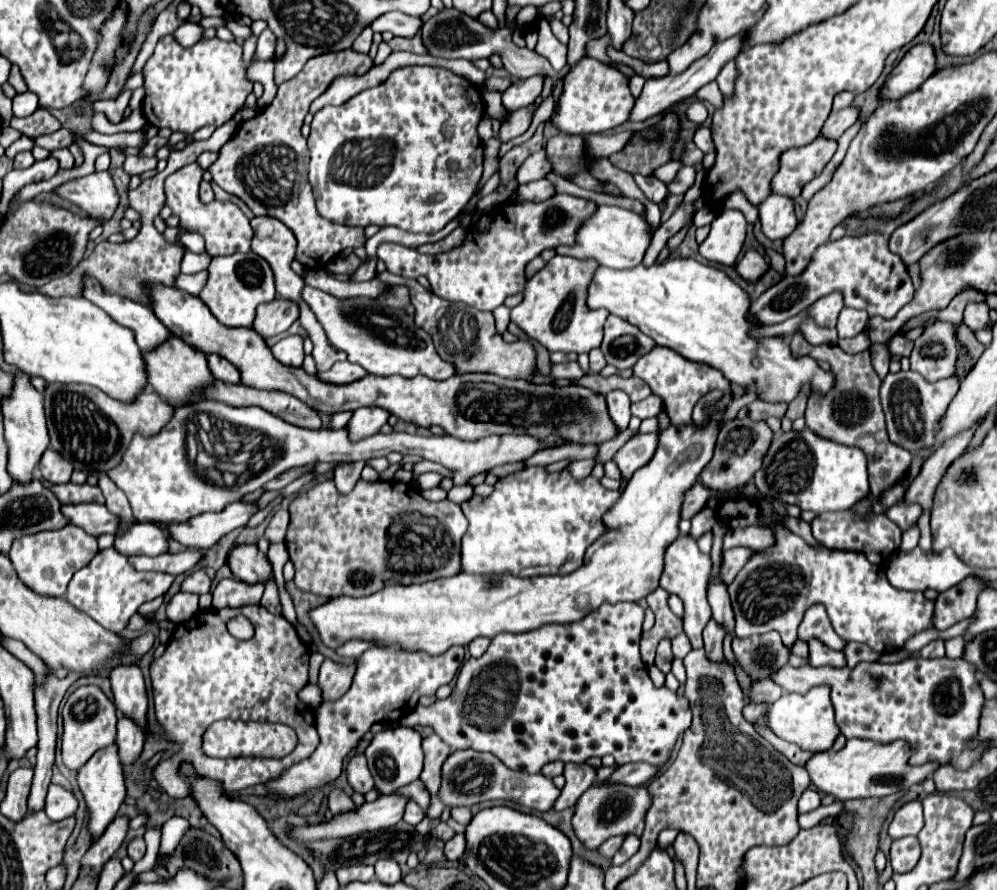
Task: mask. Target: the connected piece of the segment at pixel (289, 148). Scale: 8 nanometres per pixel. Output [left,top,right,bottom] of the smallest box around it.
[208,48,372,270]

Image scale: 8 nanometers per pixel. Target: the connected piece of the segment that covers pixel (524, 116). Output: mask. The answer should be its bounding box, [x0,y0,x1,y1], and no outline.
[494,106,534,144]

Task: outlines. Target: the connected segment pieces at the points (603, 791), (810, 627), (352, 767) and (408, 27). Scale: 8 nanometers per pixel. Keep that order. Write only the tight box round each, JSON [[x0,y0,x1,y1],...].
[[574,784,648,848],[798,604,846,650],[346,752,374,794],[370,12,422,38]]

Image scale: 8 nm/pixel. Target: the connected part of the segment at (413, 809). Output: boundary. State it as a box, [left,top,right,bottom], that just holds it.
[404,802,424,826]

